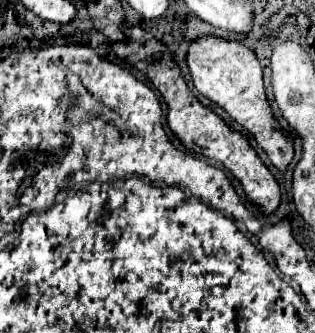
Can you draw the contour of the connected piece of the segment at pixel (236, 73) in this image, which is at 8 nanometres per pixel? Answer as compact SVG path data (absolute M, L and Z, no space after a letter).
M202 35L188 43L186 63L192 75L194 87L204 97L208 97L218 107L222 107L236 123L240 123L256 139L256 143L268 153L272 165L284 171L294 157L292 141L288 139L284 131L280 131L278 123L272 117L270 103L266 101L266 95L264 95L262 67L254 51L242 45L240 41L228 41L216 35Z

